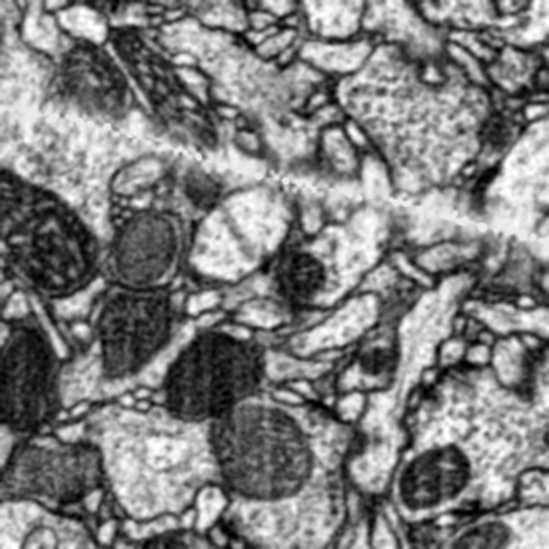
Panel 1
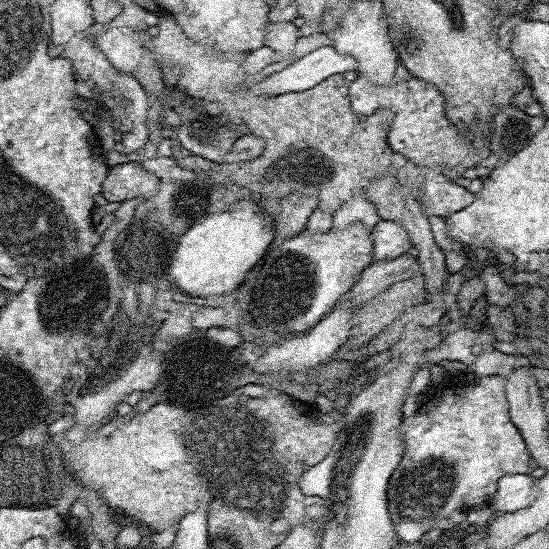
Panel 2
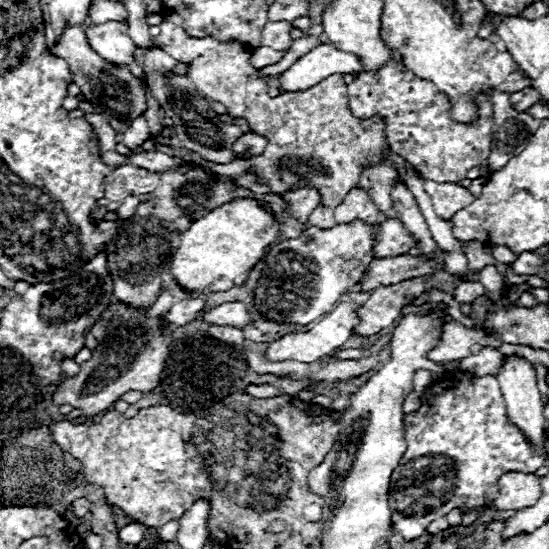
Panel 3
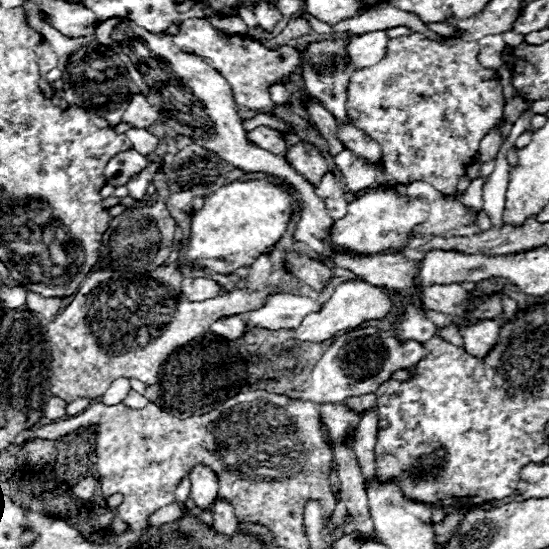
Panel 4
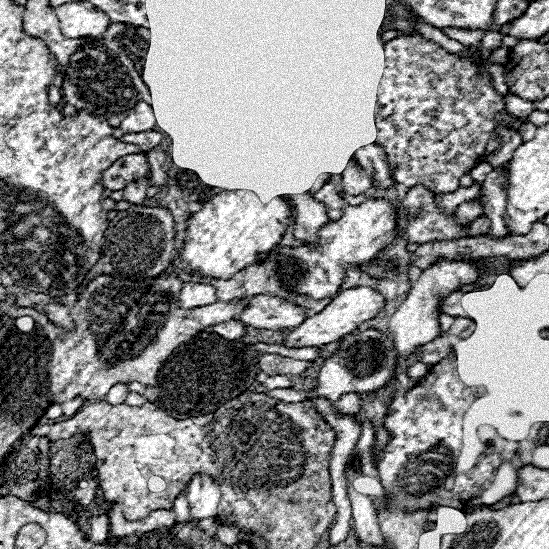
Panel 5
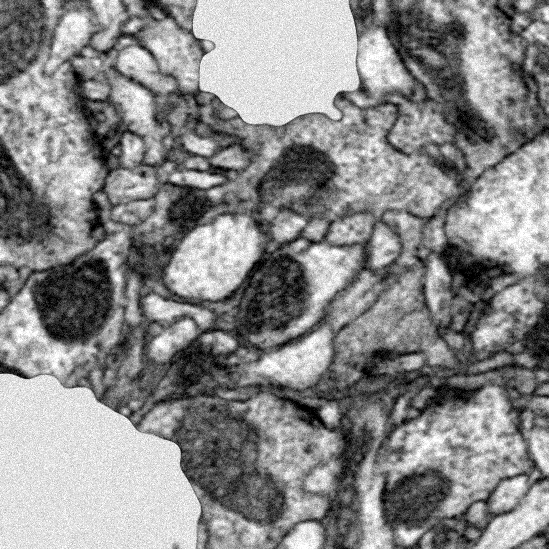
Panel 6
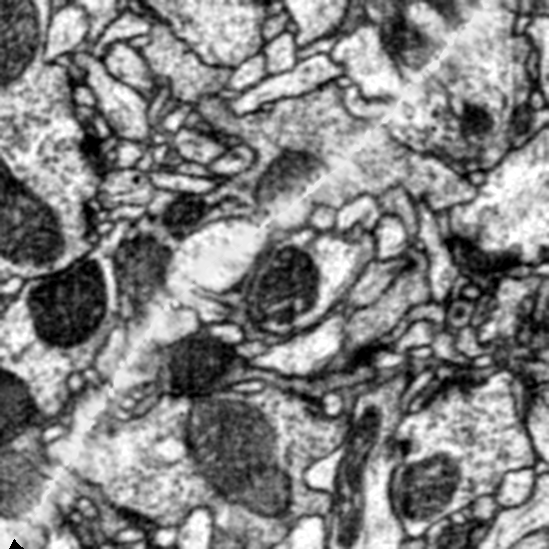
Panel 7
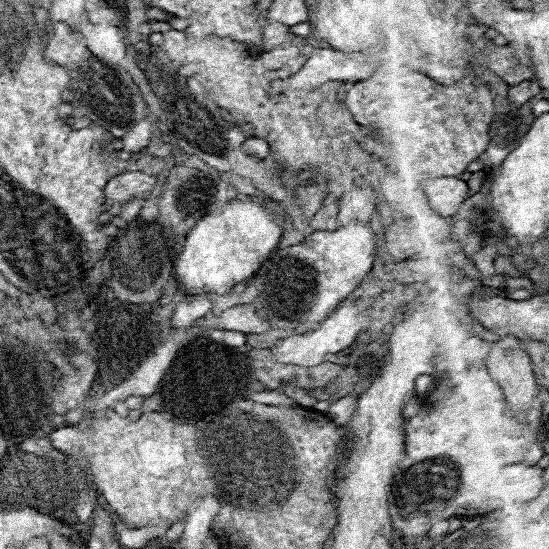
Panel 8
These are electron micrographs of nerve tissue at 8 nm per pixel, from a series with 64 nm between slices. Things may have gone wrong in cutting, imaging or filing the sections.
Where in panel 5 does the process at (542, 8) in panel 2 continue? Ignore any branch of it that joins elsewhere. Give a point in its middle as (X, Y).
(509, 9)

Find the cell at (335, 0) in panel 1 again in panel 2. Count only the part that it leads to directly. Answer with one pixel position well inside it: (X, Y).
(364, 34)

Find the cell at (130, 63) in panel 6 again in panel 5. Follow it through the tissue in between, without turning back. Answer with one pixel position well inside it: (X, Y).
(79, 20)

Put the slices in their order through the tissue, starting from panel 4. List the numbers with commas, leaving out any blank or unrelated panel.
4, 5, 1, 8, 3, 2, 7, 6

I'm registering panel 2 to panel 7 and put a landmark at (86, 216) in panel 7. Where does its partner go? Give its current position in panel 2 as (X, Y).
(91, 210)

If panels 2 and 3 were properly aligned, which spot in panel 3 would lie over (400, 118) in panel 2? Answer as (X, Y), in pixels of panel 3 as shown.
(400, 118)

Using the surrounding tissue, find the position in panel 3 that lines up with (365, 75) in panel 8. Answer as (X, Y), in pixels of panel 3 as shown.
(363, 69)

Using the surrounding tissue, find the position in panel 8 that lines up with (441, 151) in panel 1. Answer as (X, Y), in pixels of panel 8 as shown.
(449, 146)

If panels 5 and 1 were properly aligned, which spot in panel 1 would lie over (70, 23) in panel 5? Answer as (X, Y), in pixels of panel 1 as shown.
(61, 21)

